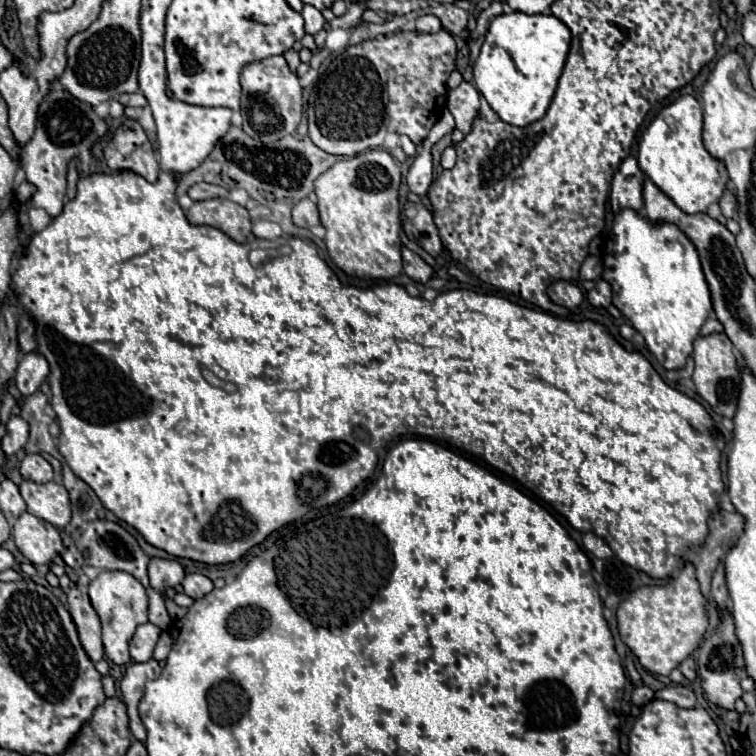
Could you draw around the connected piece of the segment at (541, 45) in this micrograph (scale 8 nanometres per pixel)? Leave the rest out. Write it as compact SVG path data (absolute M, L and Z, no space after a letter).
M519 11L499 15L491 21L475 63L475 87L505 123L517 127L531 125L545 115L555 95L569 45L571 31L553 15L527 15Z

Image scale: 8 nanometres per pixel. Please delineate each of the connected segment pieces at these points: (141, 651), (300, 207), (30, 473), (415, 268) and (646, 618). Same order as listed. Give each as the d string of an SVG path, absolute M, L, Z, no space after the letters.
M153 623L139 625L135 631L135 637L129 643L133 661L137 661L137 663L149 661L153 657L153 649L155 649L159 637L161 637L161 629L157 625L153 625Z
M301 199L295 207L293 207L293 223L299 227L315 227L319 225L319 211L317 205L311 199Z
M37 453L33 455L25 455L25 459L21 461L19 467L23 479L31 479L35 483L47 483L53 481L53 467Z
M405 247L405 251L403 251L403 269L405 269L405 273L407 273L413 281L423 283L423 285L425 285L425 283L431 279L431 275L433 275L433 267L431 267L429 263L425 263L417 253L409 251L407 247Z
M683 561L683 567L675 579L671 579L667 585L643 585L637 591L631 593L629 599L625 599L617 609L617 623L621 639L627 643L627 647L637 655L641 665L659 675L669 675L681 661L685 661L701 643L709 617L707 617L707 599L701 595L701 587L697 583L697 577L693 575L693 563Z

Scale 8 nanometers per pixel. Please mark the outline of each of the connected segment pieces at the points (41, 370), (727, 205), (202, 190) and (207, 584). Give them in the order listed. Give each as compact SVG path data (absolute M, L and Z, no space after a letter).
M27 353L23 355L23 359L19 361L17 367L17 375L15 375L15 387L21 391L23 397L33 395L41 381L49 375L49 365L47 361L39 355L39 353Z
M725 191L725 195L719 199L719 207L723 211L723 215L727 219L731 219L735 215L735 207L737 207L737 201L735 201L735 195L733 191Z
M195 183L193 187L189 187L187 193L193 201L203 201L203 199L213 199L213 197L227 197L227 189L223 189L219 185L211 185L211 183Z
M199 573L187 575L181 585L183 585L185 595L189 595L191 599L203 599L209 591L213 591L213 581L205 575L199 575Z

